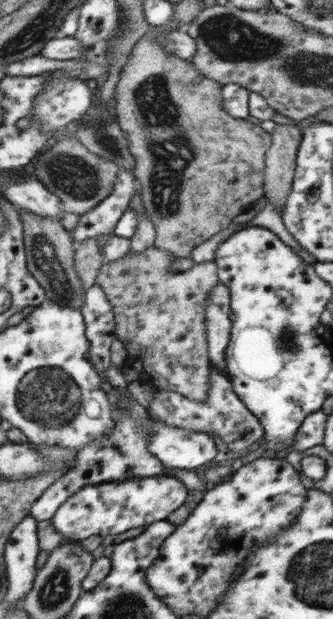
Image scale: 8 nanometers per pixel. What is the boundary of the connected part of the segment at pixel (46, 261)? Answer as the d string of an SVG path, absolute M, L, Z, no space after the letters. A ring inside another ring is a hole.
M23 209L20 215L29 273L44 289L47 300L54 301L62 307L76 307L80 310L84 303L85 287L80 274L77 273L76 245L72 242L70 231L64 228L60 221L40 217L26 209Z

